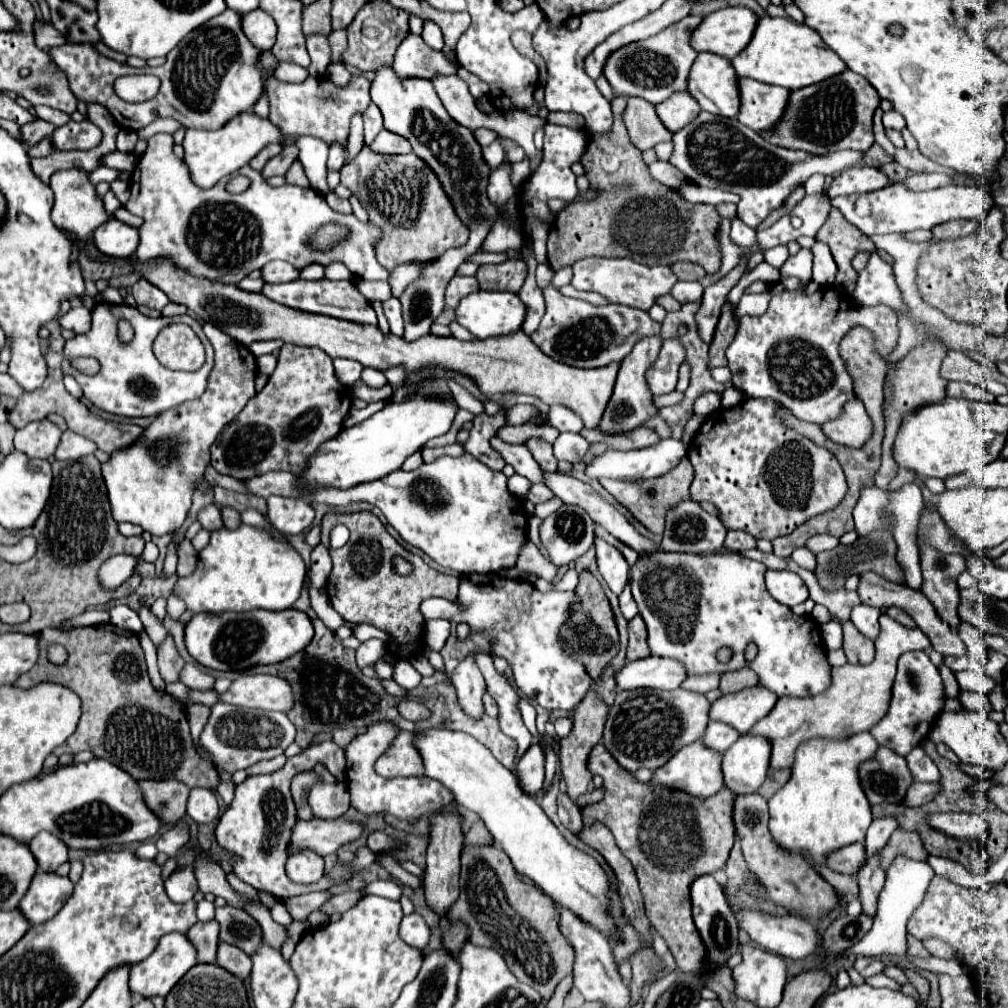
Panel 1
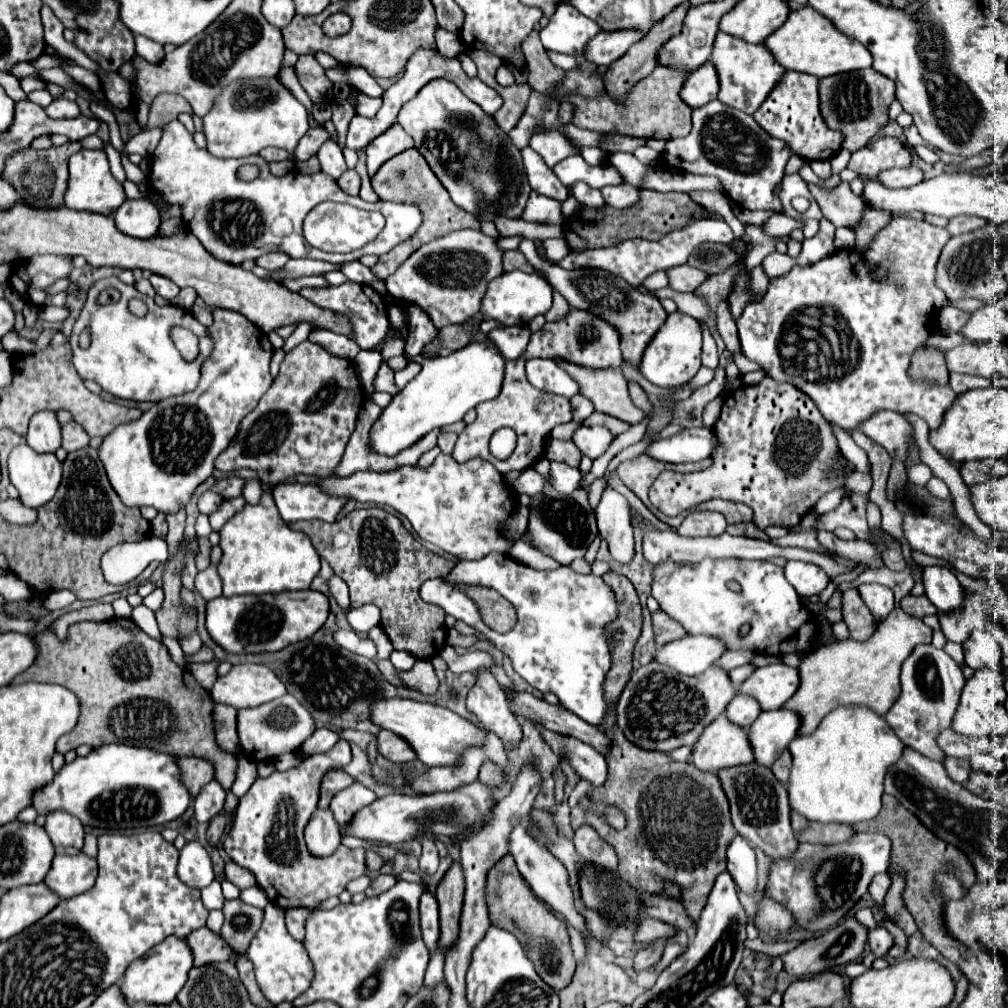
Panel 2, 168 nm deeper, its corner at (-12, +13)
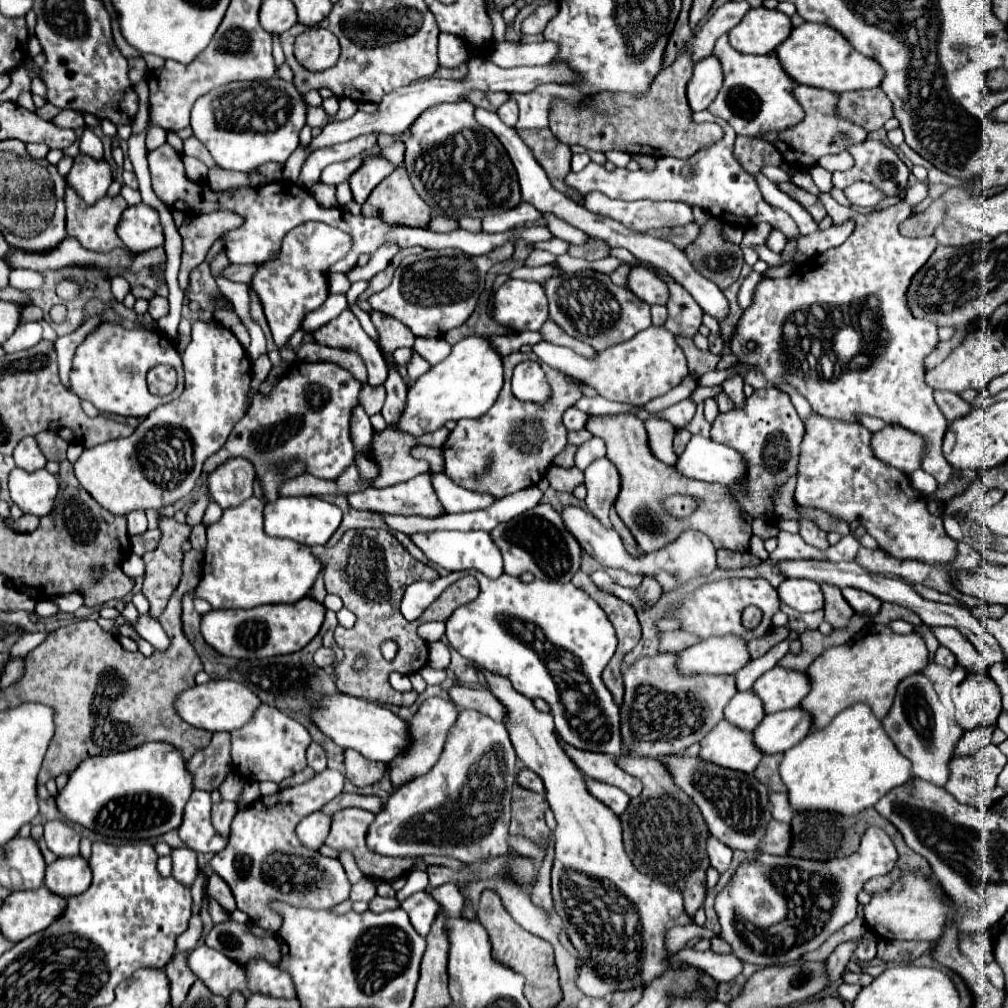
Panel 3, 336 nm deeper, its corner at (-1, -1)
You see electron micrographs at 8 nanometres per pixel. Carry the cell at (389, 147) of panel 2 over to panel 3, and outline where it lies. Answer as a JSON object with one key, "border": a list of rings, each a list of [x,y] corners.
{"border":[[[385,156],[367,158],[363,162],[363,166],[357,170],[357,174],[353,174],[349,178],[353,200],[357,204],[363,204],[367,200],[367,196],[371,194],[371,190],[391,172],[393,172],[393,166],[389,166],[389,160]]]}

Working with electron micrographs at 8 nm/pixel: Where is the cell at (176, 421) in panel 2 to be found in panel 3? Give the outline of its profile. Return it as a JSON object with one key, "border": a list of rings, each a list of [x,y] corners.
{"border":[[[197,320],[191,330],[191,342],[181,358],[185,370],[185,390],[177,400],[153,410],[131,436],[85,448],[73,464],[75,476],[81,486],[111,514],[125,516],[133,510],[161,510],[163,506],[173,504],[189,494],[201,476],[205,458],[215,454],[225,444],[225,438],[231,434],[233,426],[241,416],[245,416],[245,400],[251,382],[251,362],[239,340],[227,328],[223,328],[217,320]]]}

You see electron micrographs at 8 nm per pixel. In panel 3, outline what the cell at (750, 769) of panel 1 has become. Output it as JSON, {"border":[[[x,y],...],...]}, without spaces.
{"border":[[[801,706],[781,710],[777,714],[767,714],[753,732],[755,746],[759,746],[763,754],[785,752],[799,744],[811,732],[811,728],[813,716]]]}

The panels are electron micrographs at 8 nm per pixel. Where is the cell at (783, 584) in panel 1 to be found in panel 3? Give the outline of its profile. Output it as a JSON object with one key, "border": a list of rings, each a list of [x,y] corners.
{"border":[[[787,578],[777,588],[777,594],[783,604],[797,612],[815,612],[823,608],[823,592],[813,580]]]}

